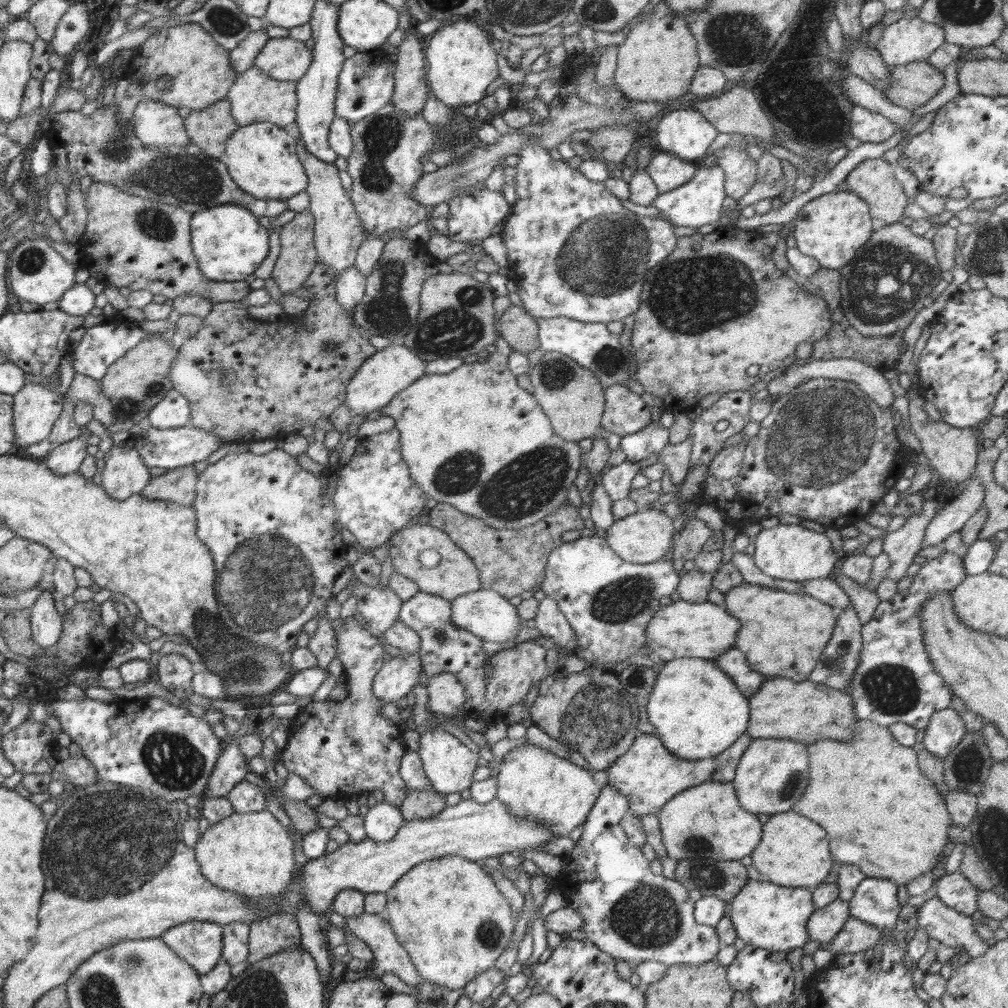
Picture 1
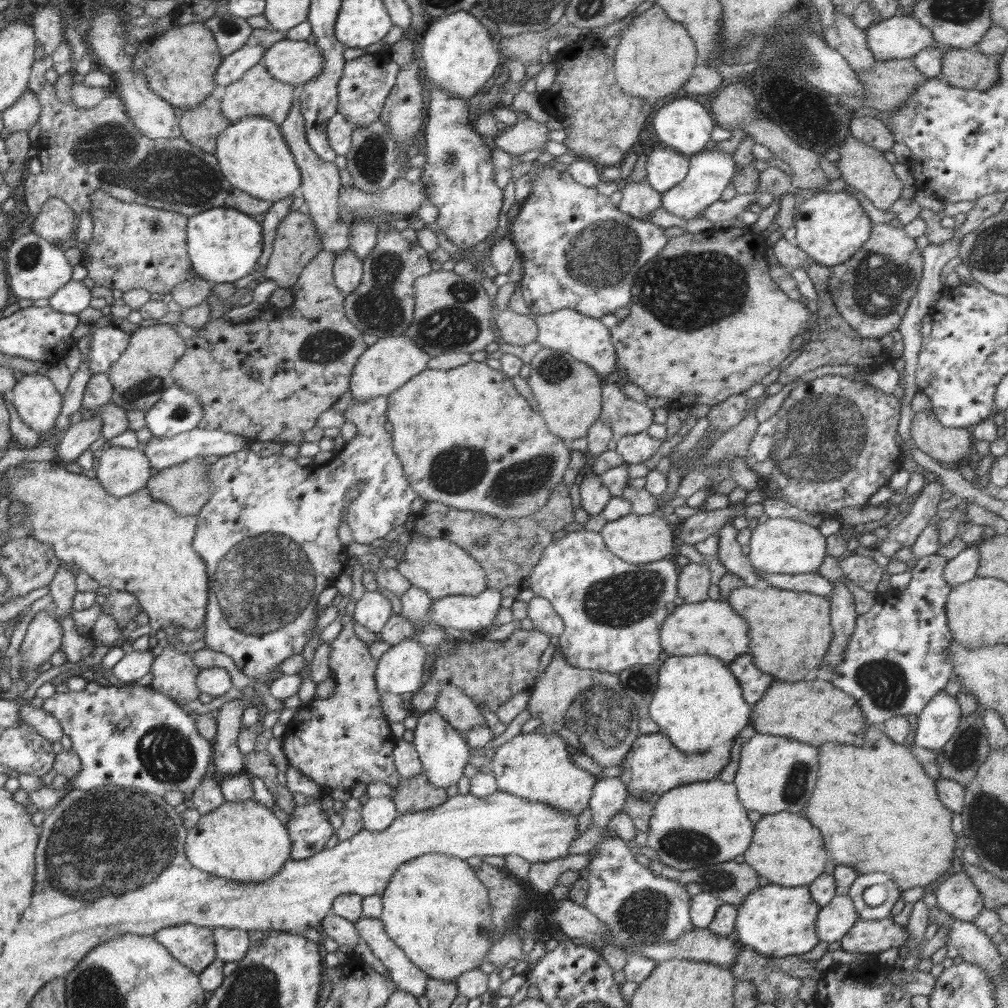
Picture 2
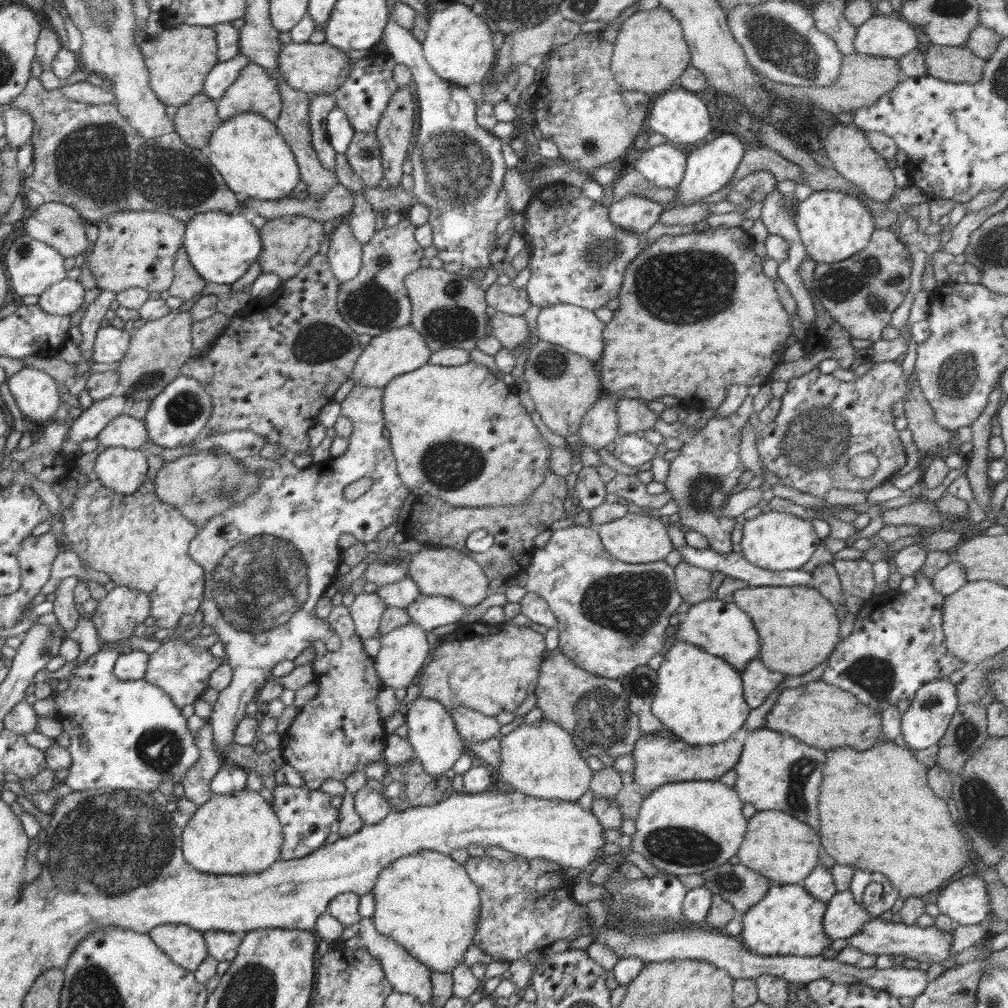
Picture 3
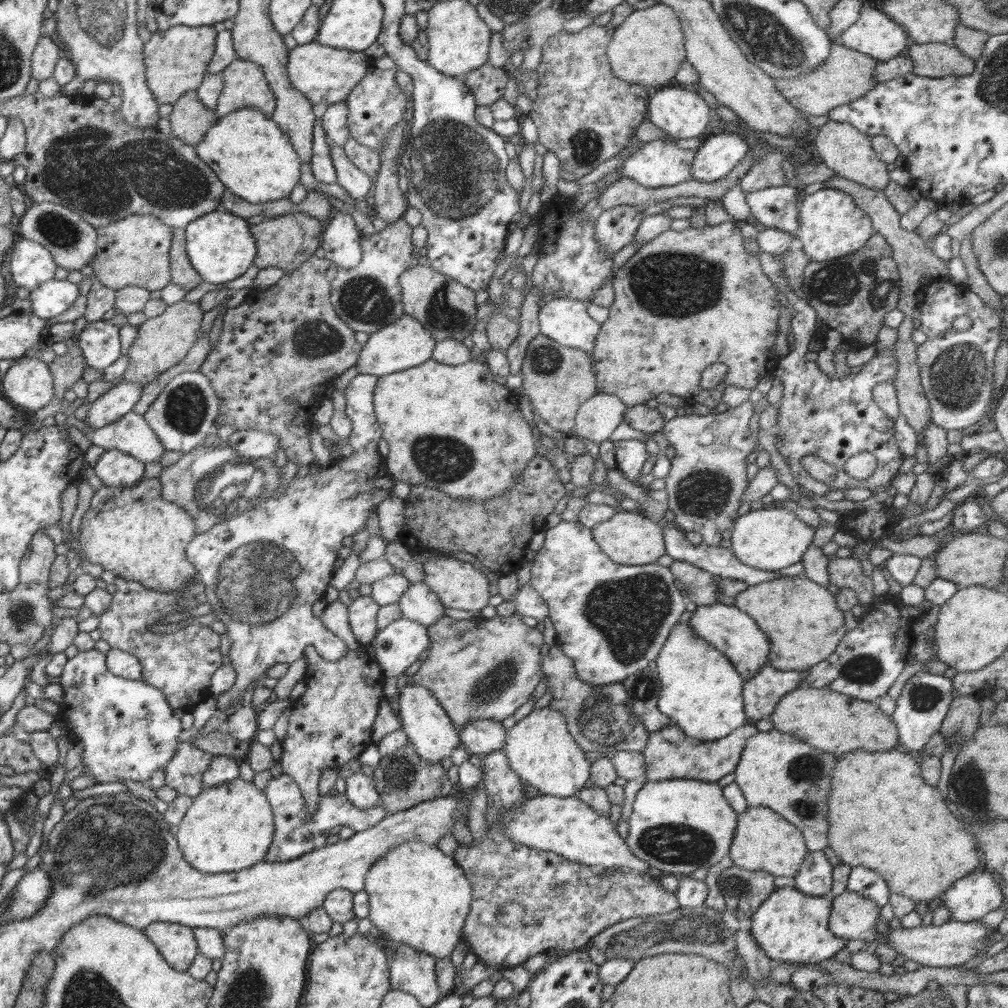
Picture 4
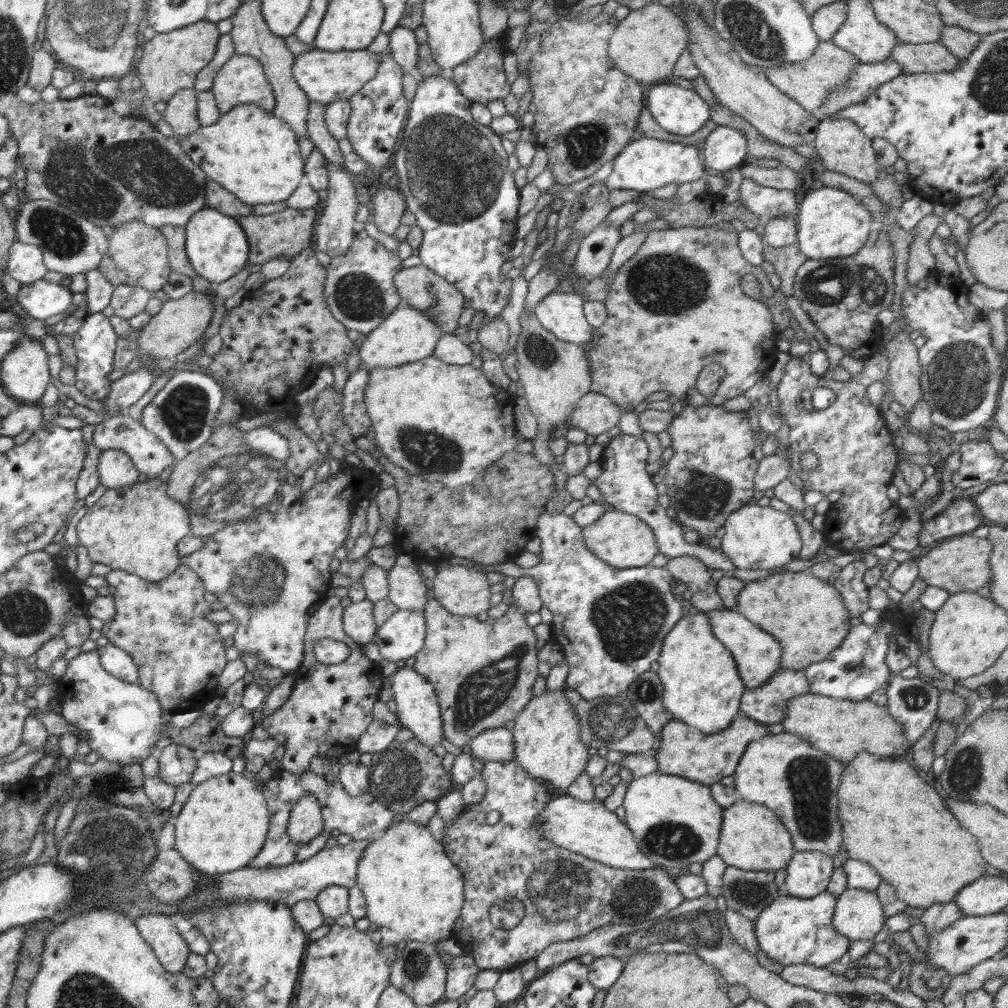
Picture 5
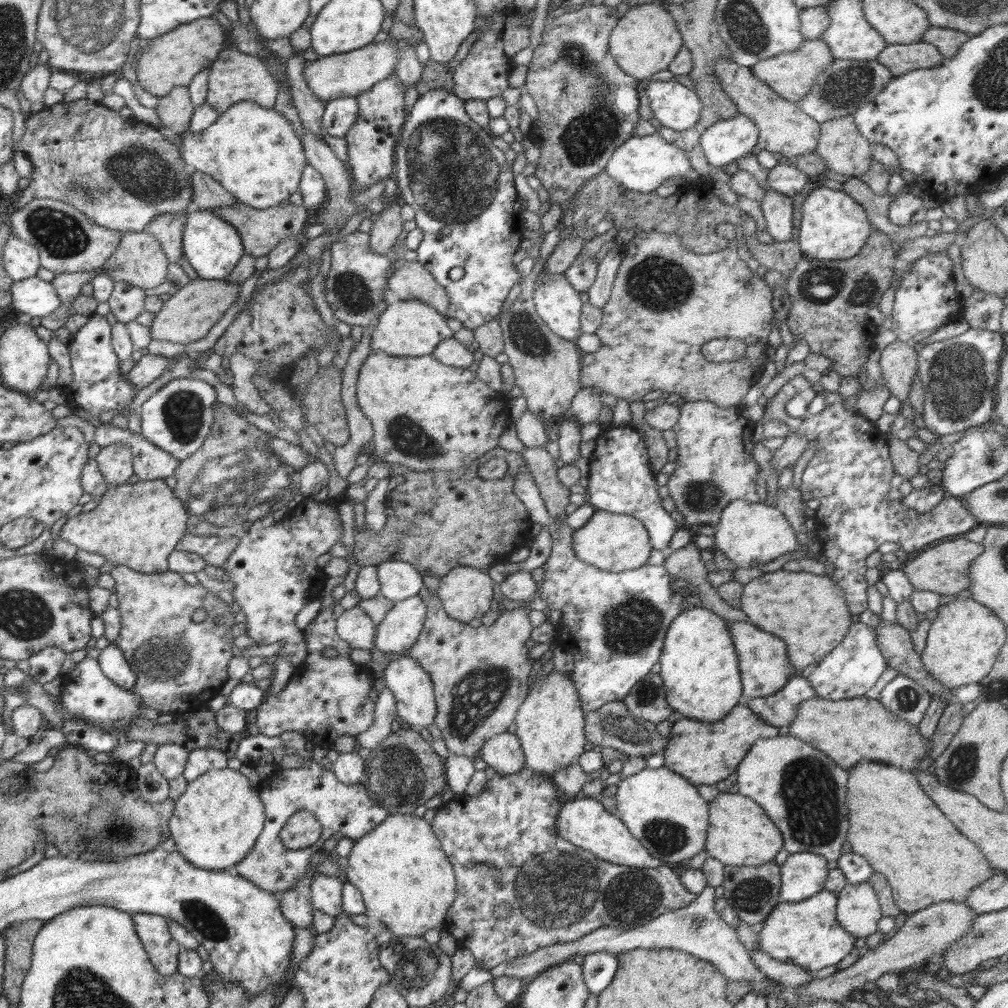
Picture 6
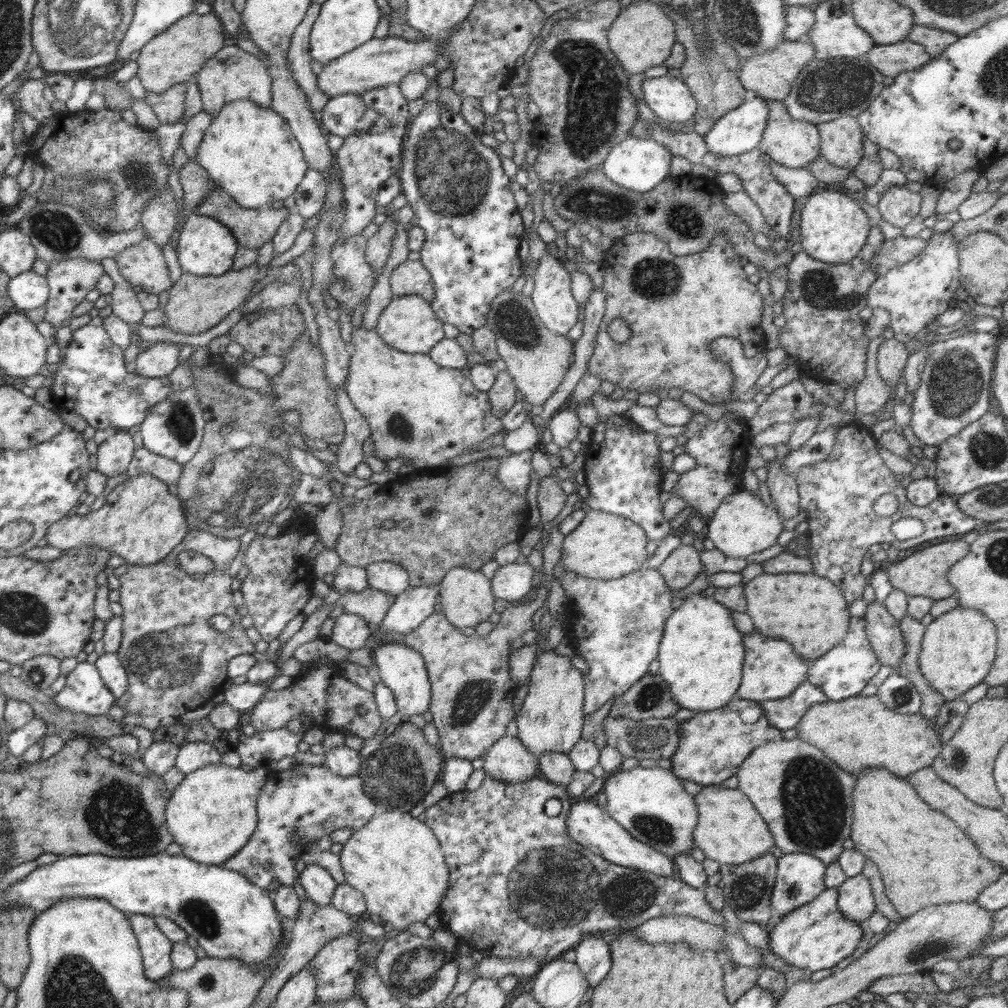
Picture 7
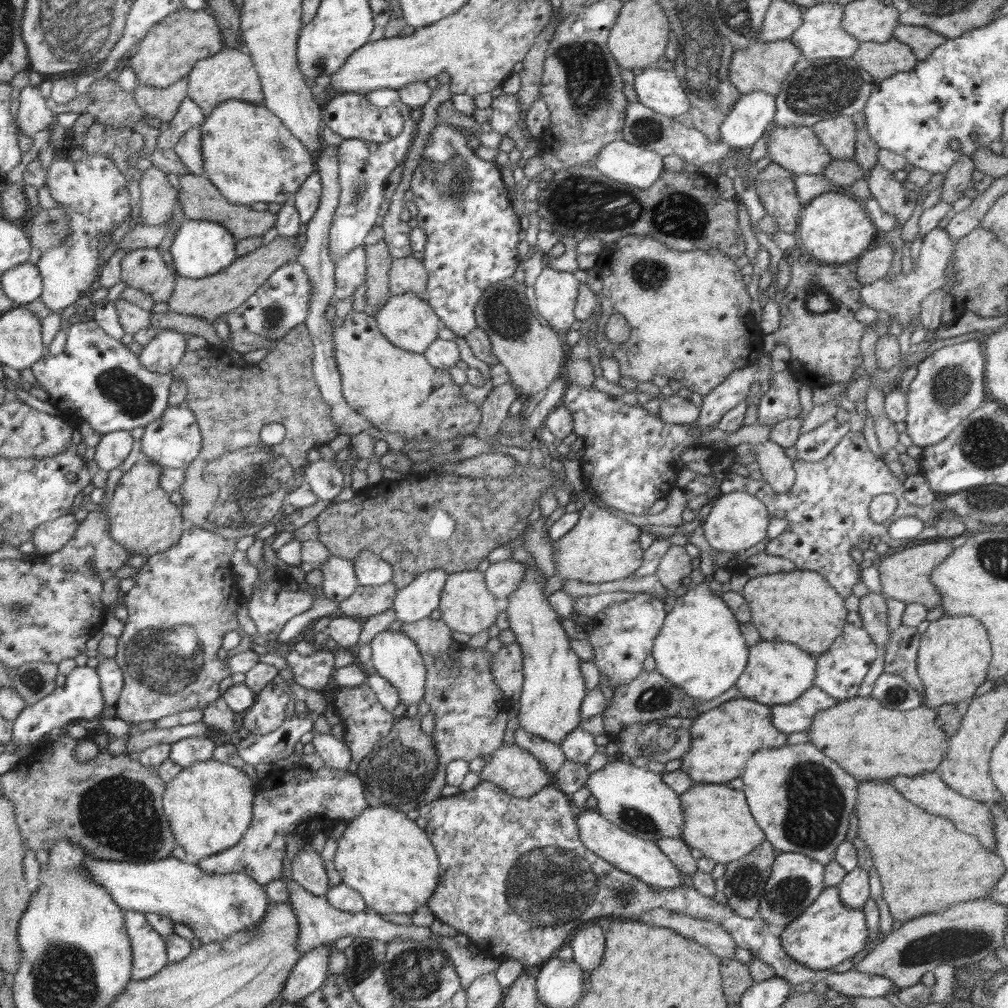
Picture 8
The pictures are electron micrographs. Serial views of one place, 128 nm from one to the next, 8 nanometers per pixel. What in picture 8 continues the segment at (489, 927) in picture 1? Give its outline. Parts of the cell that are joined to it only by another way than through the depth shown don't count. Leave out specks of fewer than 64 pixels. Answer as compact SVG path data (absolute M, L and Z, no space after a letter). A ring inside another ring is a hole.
M368 806L352 822L347 823L346 829L336 843L338 848L333 861L341 882L360 892L368 911L382 916L385 914L411 915L416 912L416 908L426 905L440 882L441 868L430 837L426 835L424 829L415 824L415 821L408 818L404 811L387 806Z

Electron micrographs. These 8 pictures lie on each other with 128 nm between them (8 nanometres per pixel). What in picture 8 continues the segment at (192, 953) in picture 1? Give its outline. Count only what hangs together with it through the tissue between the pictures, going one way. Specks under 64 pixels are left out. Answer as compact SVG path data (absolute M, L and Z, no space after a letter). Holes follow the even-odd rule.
M126 910L125 927L132 945L132 978L146 980L169 963L165 938L146 922L144 913Z

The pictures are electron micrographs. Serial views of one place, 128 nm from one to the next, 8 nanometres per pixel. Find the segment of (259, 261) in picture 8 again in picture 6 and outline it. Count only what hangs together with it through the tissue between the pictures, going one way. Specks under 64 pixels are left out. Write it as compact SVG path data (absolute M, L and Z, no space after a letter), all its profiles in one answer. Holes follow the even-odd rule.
M199 277L191 280L163 302L162 308L156 313L153 323L149 326L154 340L166 340L172 344L186 346L206 337L210 328L220 320L220 317L238 299L240 285L232 285L226 280L205 280Z

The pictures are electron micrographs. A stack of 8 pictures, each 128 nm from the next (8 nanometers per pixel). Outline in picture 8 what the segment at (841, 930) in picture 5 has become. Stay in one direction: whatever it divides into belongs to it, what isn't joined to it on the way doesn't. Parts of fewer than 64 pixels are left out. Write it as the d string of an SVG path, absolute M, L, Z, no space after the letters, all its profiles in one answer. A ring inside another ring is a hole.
M860 867L847 872L846 876L837 885L840 900L844 906L862 910L866 900L870 898L870 886L868 873Z

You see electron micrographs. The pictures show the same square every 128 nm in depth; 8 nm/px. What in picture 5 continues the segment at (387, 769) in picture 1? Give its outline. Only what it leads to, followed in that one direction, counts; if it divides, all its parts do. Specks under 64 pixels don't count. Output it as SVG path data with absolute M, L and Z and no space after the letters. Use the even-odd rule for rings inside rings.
M338 596L324 597L310 613L309 624L304 640L304 659L297 668L296 681L292 695L288 700L270 716L262 718L262 727L270 733L270 736L284 734L286 737L284 758L282 758L281 769L292 772L292 774L304 774L309 770L312 758L325 758L339 760L343 755L357 750L357 742L368 728L368 724L373 721L373 706L383 690L385 676L382 674L372 674L376 668L376 663L368 660L362 652L362 646L358 645L350 636L345 634L343 628L343 614L341 598ZM322 638L330 638L344 642L350 649L347 660L340 664L324 664L316 659L314 650L317 642ZM306 791L293 806L286 834L296 843L312 841L324 827L320 803L314 793Z

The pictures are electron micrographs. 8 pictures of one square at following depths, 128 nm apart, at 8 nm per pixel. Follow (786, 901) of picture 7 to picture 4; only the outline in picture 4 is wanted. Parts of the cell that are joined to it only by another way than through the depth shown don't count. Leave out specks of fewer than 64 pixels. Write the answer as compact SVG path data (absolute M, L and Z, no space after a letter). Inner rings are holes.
M809 851L794 878L794 888L807 895L826 897L832 891L833 870L824 852Z

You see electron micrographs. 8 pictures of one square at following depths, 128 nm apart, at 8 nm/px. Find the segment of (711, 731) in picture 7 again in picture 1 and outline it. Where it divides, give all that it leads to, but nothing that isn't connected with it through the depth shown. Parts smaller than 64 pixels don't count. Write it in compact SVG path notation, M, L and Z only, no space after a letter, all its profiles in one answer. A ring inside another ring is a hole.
M639 734L632 747L622 754L608 769L608 786L616 788L628 800L629 811L637 817L656 814L678 792L710 781L716 769L716 758L686 760L673 756L654 734Z

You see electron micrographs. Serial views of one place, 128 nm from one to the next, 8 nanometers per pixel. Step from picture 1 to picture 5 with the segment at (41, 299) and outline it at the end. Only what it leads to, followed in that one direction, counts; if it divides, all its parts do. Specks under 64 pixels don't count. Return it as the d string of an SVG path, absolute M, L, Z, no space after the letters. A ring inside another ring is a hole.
M20 241L9 248L7 273L13 279L24 284L33 284L41 280L49 271L44 264L44 255L38 246Z

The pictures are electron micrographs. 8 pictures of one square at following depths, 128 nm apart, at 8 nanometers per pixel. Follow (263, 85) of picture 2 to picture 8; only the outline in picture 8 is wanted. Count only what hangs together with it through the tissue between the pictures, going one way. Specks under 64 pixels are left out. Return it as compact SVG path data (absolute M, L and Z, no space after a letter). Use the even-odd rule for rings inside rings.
M223 47L220 52L198 60L192 70L187 74L187 96L192 98L205 116L225 100L236 99L262 105L264 93L260 82L260 75L254 66L250 53L242 52L238 48Z

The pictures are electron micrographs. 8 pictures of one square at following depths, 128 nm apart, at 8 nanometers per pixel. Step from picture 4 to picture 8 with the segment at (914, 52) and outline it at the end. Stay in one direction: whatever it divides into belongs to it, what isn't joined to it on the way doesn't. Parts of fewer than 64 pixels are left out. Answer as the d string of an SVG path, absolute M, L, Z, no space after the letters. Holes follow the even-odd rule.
M896 38L884 43L861 42L852 58L878 81L896 72L908 72L919 61L914 51Z

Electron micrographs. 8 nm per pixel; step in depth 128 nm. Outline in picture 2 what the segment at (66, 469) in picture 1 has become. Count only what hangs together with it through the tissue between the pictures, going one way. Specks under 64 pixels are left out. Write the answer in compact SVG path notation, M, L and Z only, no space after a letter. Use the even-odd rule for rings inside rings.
M94 414L90 420L82 420L72 424L71 428L64 432L58 443L58 458L54 460L56 464L65 466L72 464L80 458L80 454L90 448L92 442L101 438L102 421Z

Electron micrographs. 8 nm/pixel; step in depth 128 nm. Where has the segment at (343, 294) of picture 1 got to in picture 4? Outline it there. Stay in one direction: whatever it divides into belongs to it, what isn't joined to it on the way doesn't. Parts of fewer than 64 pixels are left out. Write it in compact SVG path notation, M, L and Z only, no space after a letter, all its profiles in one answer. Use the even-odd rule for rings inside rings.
M339 211L324 226L320 237L325 257L338 269L350 271L357 268L362 260L361 235L353 218L347 212Z

